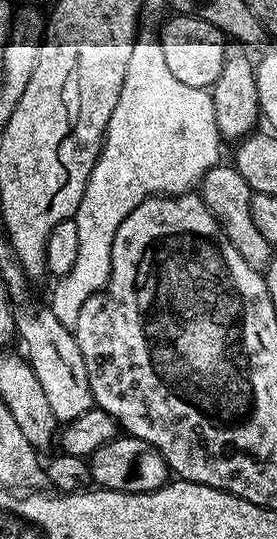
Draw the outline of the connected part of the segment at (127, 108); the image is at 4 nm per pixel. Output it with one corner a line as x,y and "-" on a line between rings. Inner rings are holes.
141,36
134,43
134,51
130,51
130,67
126,67
126,75
122,83
122,91
118,95
118,107
114,107
114,115
110,115
108,131
104,134
104,143
100,157
96,160
94,171
84,188
80,205
76,209
75,223
78,227
78,259
74,259
74,267
63,274
52,293
50,308
62,324
72,327
76,324
76,316
80,308
93,295
103,290
112,273
112,244
114,235
120,224
150,195
179,195
193,188
192,184
203,182
208,170
221,164
220,144
222,138
215,122
214,103
208,89
190,87
172,72
166,63
164,52
155,36

